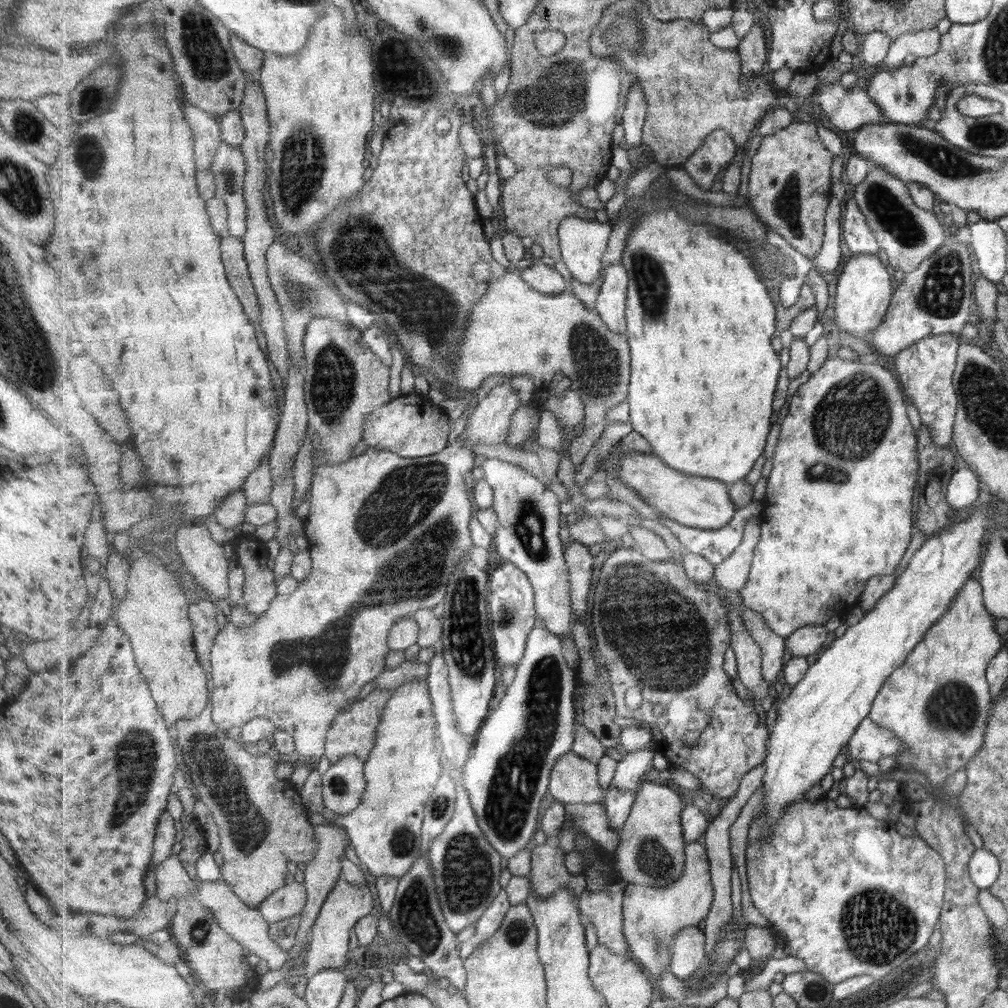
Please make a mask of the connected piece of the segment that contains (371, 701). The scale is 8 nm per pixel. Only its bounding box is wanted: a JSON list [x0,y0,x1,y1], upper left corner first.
[325,689,395,765]

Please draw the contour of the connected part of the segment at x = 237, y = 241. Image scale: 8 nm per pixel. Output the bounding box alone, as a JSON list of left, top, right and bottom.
[221,234,262,329]

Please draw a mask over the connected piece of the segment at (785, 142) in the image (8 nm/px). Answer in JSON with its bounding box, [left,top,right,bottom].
[747,120,832,258]

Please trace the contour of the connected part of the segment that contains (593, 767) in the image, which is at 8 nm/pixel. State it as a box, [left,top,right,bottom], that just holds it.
[549,751,606,804]

